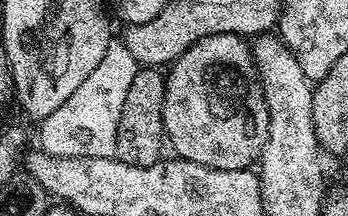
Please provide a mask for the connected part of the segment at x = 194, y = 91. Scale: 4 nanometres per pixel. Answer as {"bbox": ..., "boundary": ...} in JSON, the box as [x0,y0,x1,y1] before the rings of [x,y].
{"bbox":[162,34,258,170],"boundary":[[[213,34],[196,40],[196,44],[192,44],[169,67],[170,74],[168,70],[165,75],[162,132],[169,149],[171,146],[177,157],[196,164],[204,164],[208,168],[216,168],[217,170],[244,170],[255,165],[252,156],[240,156],[240,154],[230,154],[230,152],[242,152],[242,150],[246,150],[246,146],[252,150],[252,144],[256,146],[258,138],[246,138],[244,134],[218,138],[218,134],[214,134],[214,132],[222,132],[222,130],[220,128],[214,130],[216,124],[212,122],[212,118],[210,118],[210,122],[206,122],[206,126],[204,126],[204,122],[198,122],[200,114],[204,114],[204,116],[208,114],[204,88],[210,84],[214,74],[218,70],[230,66],[230,76],[226,76],[226,78],[234,80],[234,86],[236,86],[238,78],[246,78],[244,74],[236,74],[236,66],[248,68],[248,58],[254,58],[254,51],[251,43],[243,35]]]}

